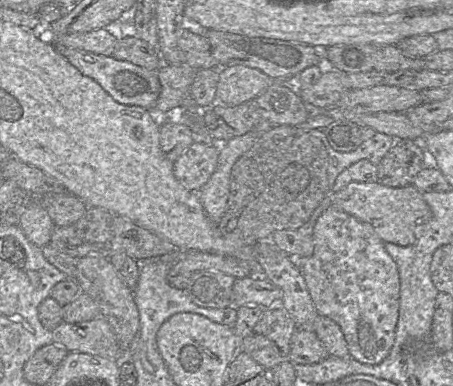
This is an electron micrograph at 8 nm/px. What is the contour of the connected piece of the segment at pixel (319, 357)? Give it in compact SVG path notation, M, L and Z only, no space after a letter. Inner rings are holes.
M297 328L291 336L288 360L292 364L316 364L329 356L329 353L316 333L311 329Z

